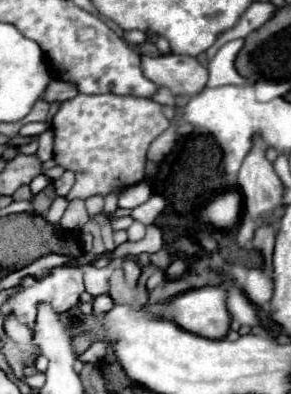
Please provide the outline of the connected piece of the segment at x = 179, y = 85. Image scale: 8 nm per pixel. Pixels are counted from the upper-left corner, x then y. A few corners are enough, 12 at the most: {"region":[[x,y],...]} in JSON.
{"region":[[141,55],[141,71],[173,95],[195,95],[207,69],[189,55]]}

